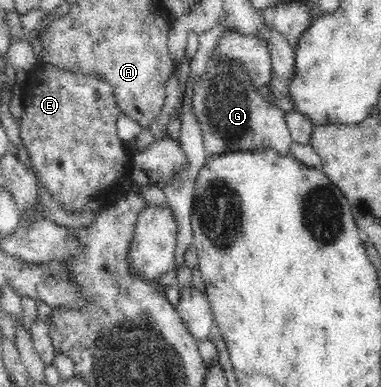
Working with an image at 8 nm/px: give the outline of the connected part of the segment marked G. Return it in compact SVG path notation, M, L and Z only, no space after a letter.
M209 58L205 74L193 88L193 114L202 131L202 146L209 157L263 148L285 154L293 144L284 110L276 103L266 102L252 83L248 68L231 59Z

